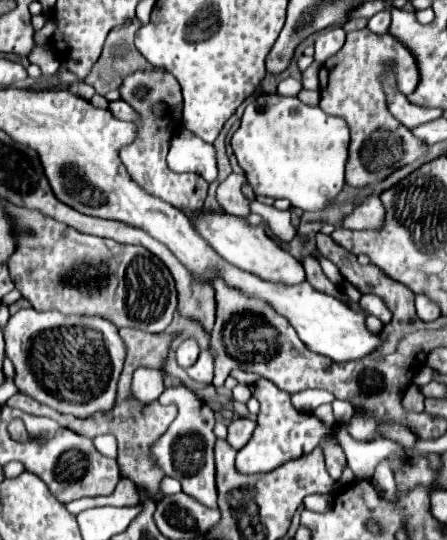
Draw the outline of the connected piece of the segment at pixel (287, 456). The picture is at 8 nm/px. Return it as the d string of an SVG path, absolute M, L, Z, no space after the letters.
M260 378L254 384L248 384L248 388L252 396L260 402L260 412L256 418L256 430L252 438L242 450L238 450L236 468L240 472L254 474L254 472L266 472L270 468L276 468L292 458L312 452L312 448L316 448L324 438L334 434L334 426L326 426L312 412L298 412L290 402L290 394L280 390L270 380Z

